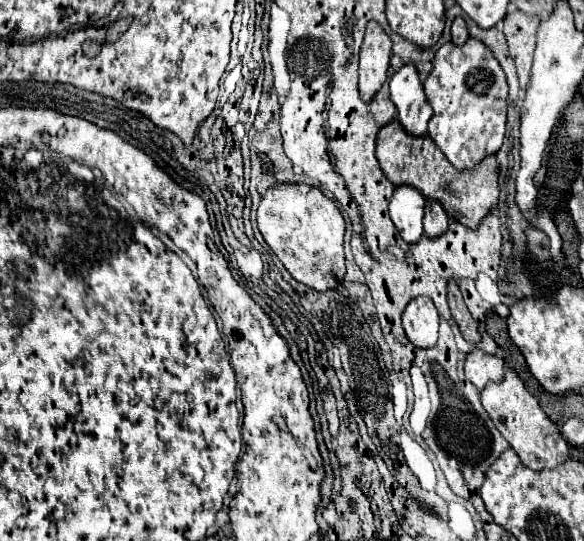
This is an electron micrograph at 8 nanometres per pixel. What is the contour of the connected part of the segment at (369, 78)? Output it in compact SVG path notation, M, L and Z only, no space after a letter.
M369 21L365 39L361 45L361 61L359 61L359 95L363 101L371 101L373 95L387 81L391 59L391 39L381 29L379 23Z

